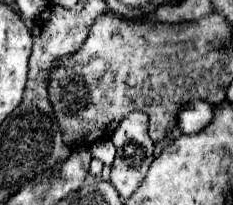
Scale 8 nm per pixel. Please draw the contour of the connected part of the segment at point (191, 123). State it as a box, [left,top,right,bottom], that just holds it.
[177,100,213,134]

